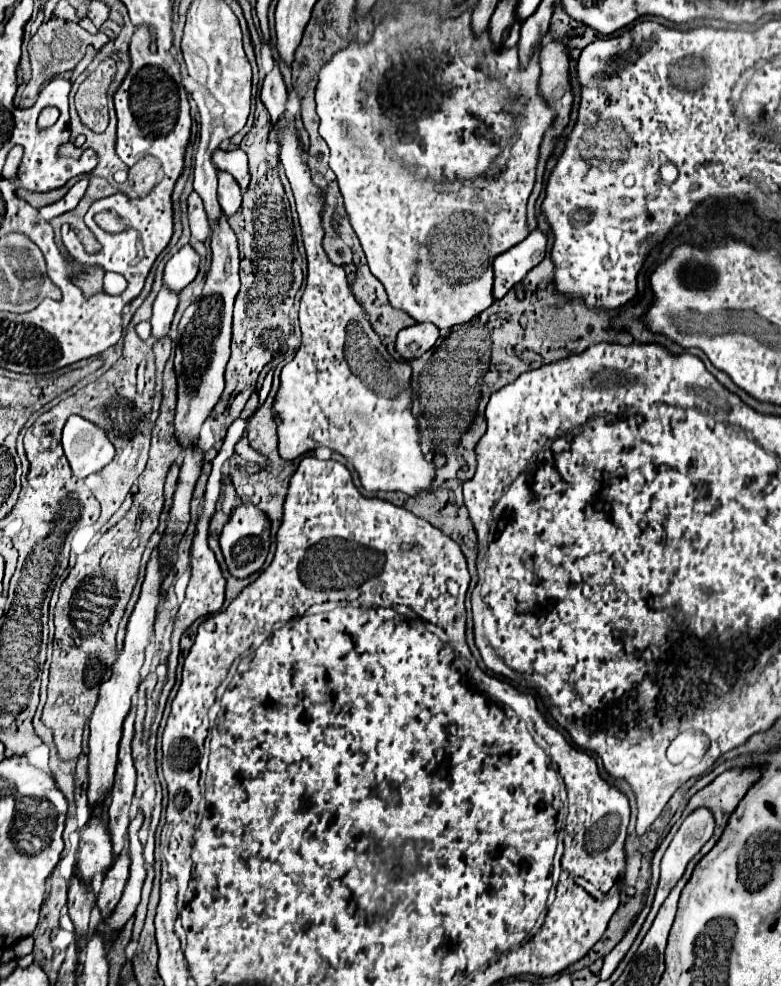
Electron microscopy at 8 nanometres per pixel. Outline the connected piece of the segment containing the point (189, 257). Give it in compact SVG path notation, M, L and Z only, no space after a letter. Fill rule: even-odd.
M192 244L182 246L168 262L164 268L164 286L180 292L182 288L186 288L198 274L198 264L200 264L200 256L198 252L192 248Z

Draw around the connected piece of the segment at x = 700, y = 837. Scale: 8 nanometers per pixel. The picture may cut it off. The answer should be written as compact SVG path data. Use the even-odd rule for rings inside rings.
M696 808L696 810L694 810L692 814L688 814L688 818L682 822L680 830L676 832L674 840L670 842L670 846L668 846L668 850L666 850L666 854L664 854L664 858L662 858L662 866L660 866L660 868L662 868L662 874L660 874L660 884L658 884L658 888L656 888L656 898L654 898L654 904L652 904L652 912L650 912L650 916L646 918L646 922L644 922L640 934L638 934L636 942L632 944L634 948L640 944L640 940L642 940L644 934L648 932L648 928L650 928L650 924L652 924L658 908L660 908L662 902L666 900L668 892L674 888L674 884L676 884L676 882L680 880L680 876L684 874L688 860L692 860L692 858L700 852L700 848L712 838L712 832L714 832L714 816L712 816L712 812L710 812L708 808Z

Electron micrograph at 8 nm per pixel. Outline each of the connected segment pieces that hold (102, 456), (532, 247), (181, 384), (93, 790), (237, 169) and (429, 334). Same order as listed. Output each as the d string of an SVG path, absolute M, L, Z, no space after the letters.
M82 416L68 418L62 432L62 446L70 468L78 478L98 472L114 456L114 446L110 444L106 432Z
M536 228L520 244L496 256L494 260L494 298L496 300L504 298L512 286L520 284L524 276L542 262L542 258L546 256L546 246L548 246L546 234L540 228Z
M222 214L212 230L212 264L206 276L200 298L196 298L182 314L178 324L178 346L174 354L174 368L178 376L178 406L176 406L176 438L186 448L192 440L198 440L202 422L224 390L224 368L230 358L232 338L232 308L240 290L238 280L238 244L236 234L228 226L228 218Z
M158 550L152 552L152 558L146 566L146 580L142 584L142 594L140 600L130 616L128 622L128 632L126 632L126 642L124 642L124 650L118 654L116 664L112 666L112 678L106 680L100 686L100 698L98 704L92 712L90 718L90 752L88 752L88 806L96 808L102 806L112 790L114 784L114 770L116 770L116 756L118 756L118 742L120 742L120 724L124 722L124 716L128 714L128 708L132 706L132 696L138 690L140 684L140 668L144 664L144 650L150 642L152 630L154 630L154 620L156 620L156 606L158 606L158 592L156 592L156 584L160 582L160 568L156 568L156 556Z
M236 148L236 150L232 150L232 152L218 150L216 156L214 156L214 164L216 164L218 170L230 172L230 174L236 178L236 182L240 184L242 190L248 188L248 184L250 184L248 158L246 158L246 154L244 154L240 148Z
M414 324L410 328L404 328L398 334L396 350L402 358L412 360L422 356L426 350L430 350L438 340L438 336L440 336L440 330L434 324Z

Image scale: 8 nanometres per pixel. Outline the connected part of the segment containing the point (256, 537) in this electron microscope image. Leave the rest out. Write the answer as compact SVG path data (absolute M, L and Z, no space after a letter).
M236 504L232 508L230 520L220 532L220 548L232 576L246 578L258 572L270 550L270 520L254 504Z

